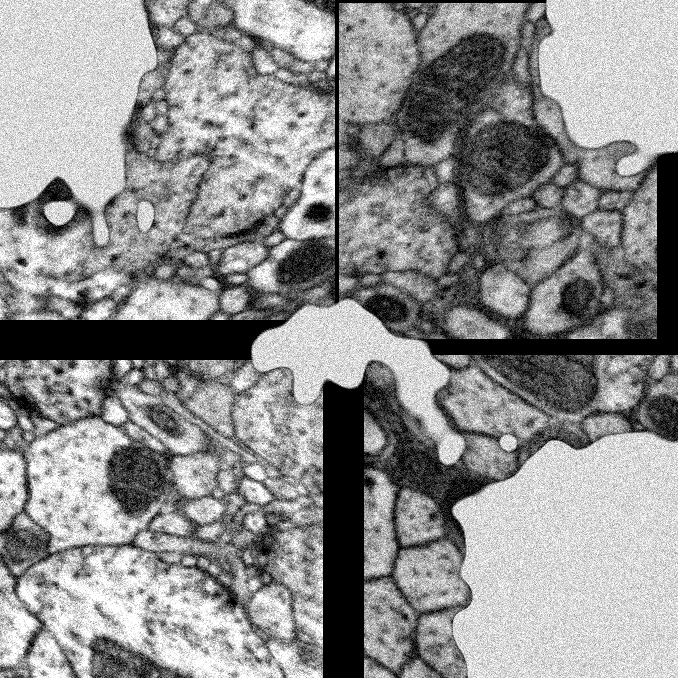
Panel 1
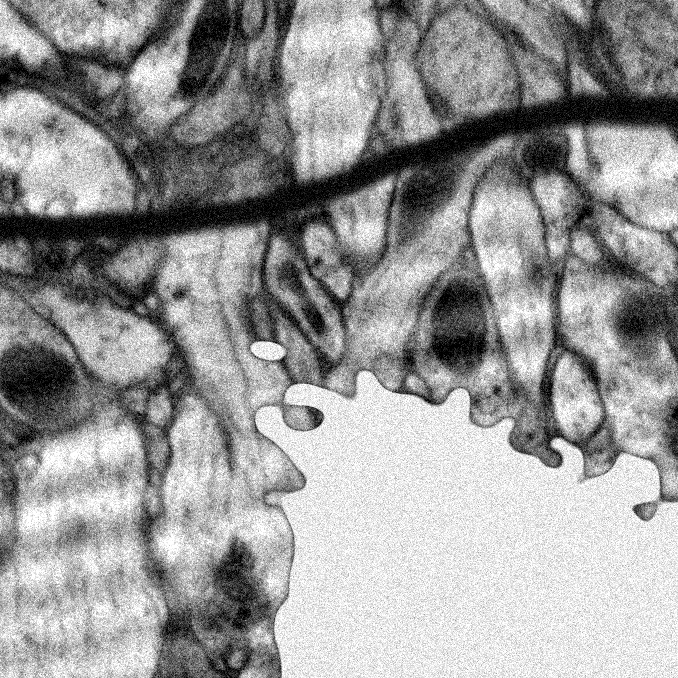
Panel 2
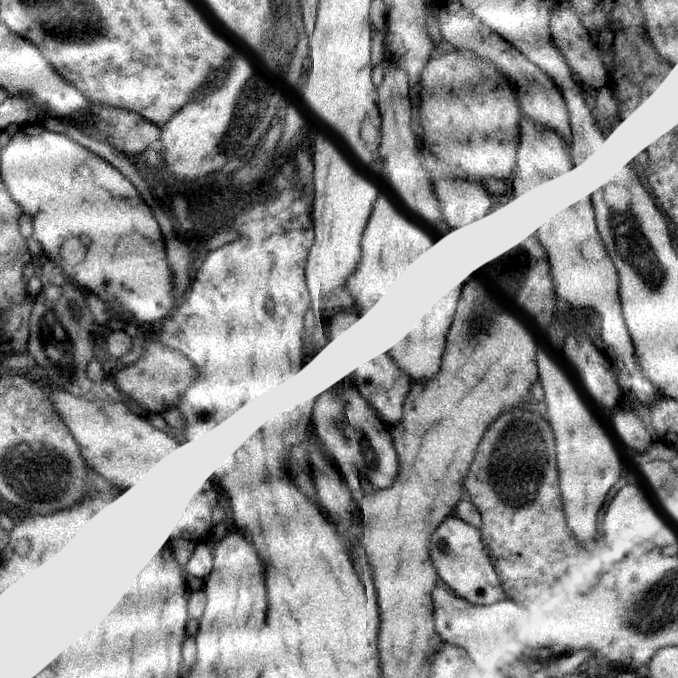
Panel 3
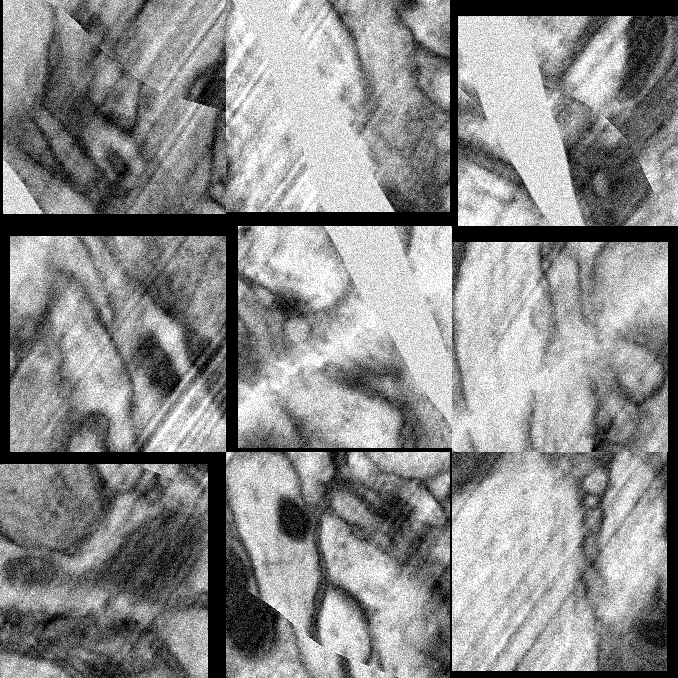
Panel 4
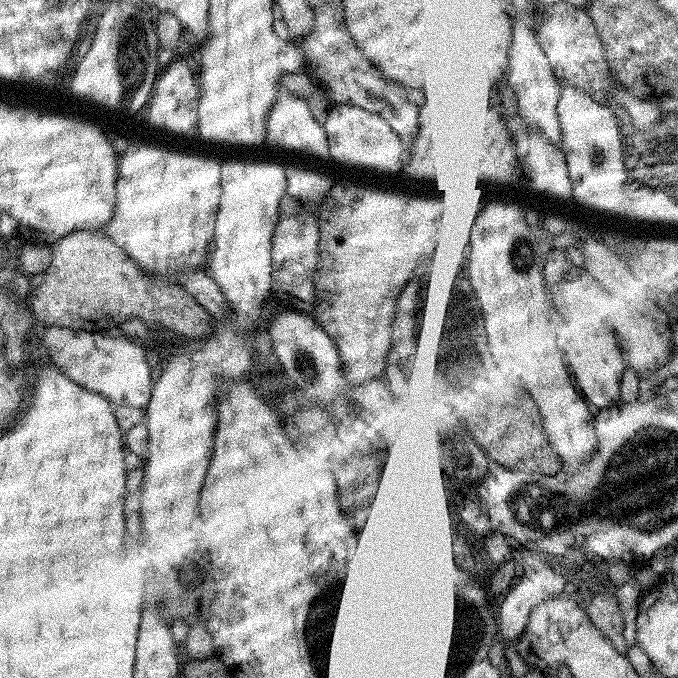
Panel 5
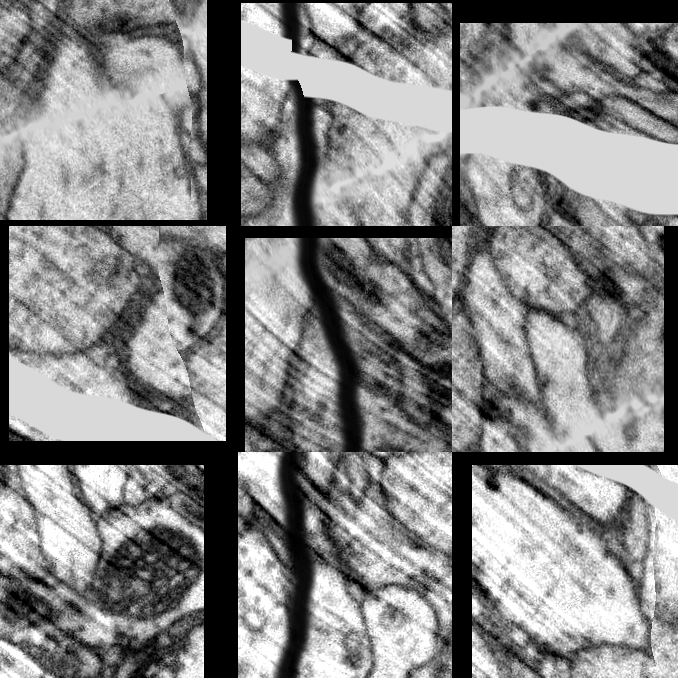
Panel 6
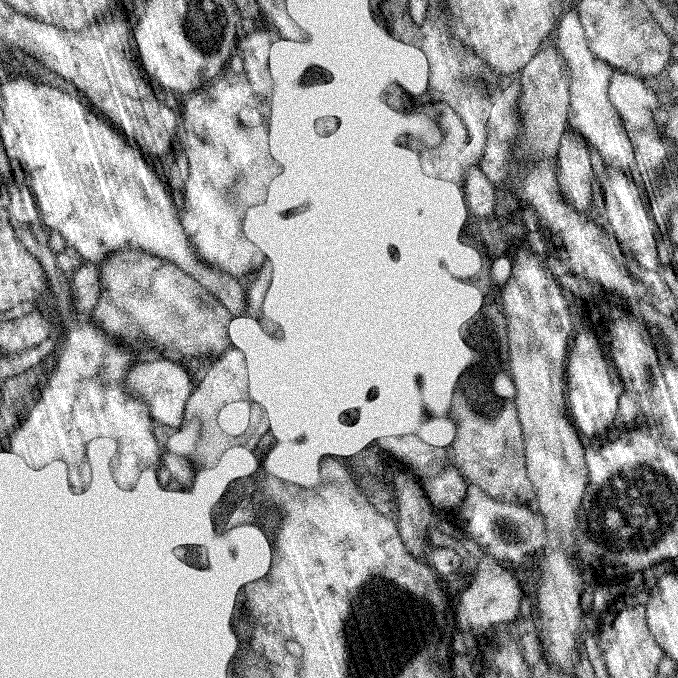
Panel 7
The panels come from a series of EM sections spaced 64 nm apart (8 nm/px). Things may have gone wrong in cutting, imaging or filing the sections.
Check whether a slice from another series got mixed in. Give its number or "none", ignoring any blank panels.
1

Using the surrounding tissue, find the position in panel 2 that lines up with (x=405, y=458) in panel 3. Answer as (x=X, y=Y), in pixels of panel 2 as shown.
(x=356, y=335)

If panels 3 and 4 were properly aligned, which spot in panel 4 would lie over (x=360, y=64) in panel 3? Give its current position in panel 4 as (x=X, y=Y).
(x=529, y=250)

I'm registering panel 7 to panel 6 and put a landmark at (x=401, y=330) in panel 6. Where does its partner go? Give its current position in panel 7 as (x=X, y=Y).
(x=411, y=457)

